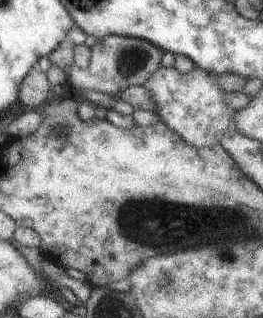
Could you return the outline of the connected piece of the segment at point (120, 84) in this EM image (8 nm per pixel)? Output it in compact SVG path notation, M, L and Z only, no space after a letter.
M109 34L96 39L89 48L90 56L87 67L82 69L69 68L66 71L65 84L75 87L77 91L99 91L113 97L116 91L129 86L141 86L142 83L160 66L162 50L152 43L127 37Z

